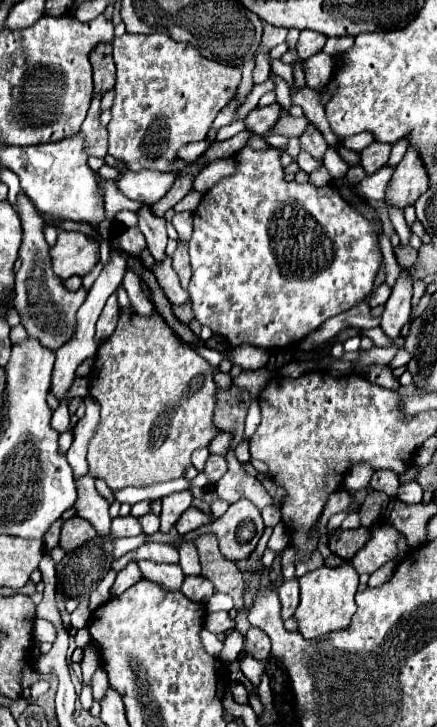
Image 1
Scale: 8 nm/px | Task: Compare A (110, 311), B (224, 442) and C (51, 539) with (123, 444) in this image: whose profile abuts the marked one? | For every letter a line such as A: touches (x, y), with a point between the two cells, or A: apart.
A: touches (114, 328)
B: touches (213, 438)
C: apart

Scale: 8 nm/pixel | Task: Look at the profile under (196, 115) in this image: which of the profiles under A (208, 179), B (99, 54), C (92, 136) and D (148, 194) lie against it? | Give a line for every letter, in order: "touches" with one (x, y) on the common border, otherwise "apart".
A: apart
B: touches (114, 65)
C: touches (108, 139)
D: touches (149, 169)

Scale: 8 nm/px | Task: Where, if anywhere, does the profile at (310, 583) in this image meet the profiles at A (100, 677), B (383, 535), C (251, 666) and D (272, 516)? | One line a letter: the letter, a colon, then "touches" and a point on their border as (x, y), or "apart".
A: apart
B: touches (354, 567)
C: apart
D: apart

